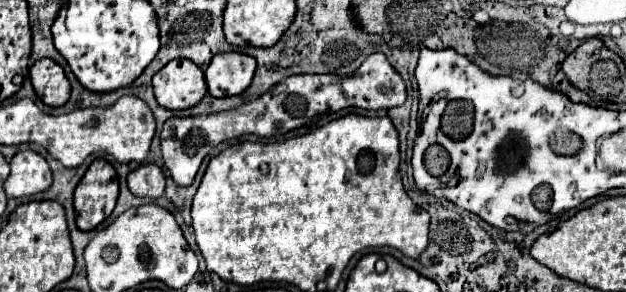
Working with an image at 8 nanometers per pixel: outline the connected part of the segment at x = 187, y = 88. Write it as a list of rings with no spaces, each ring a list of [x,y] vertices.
[[[171,60],[153,76],[157,102],[167,110],[183,110],[199,104],[207,94],[203,70],[191,60]]]

